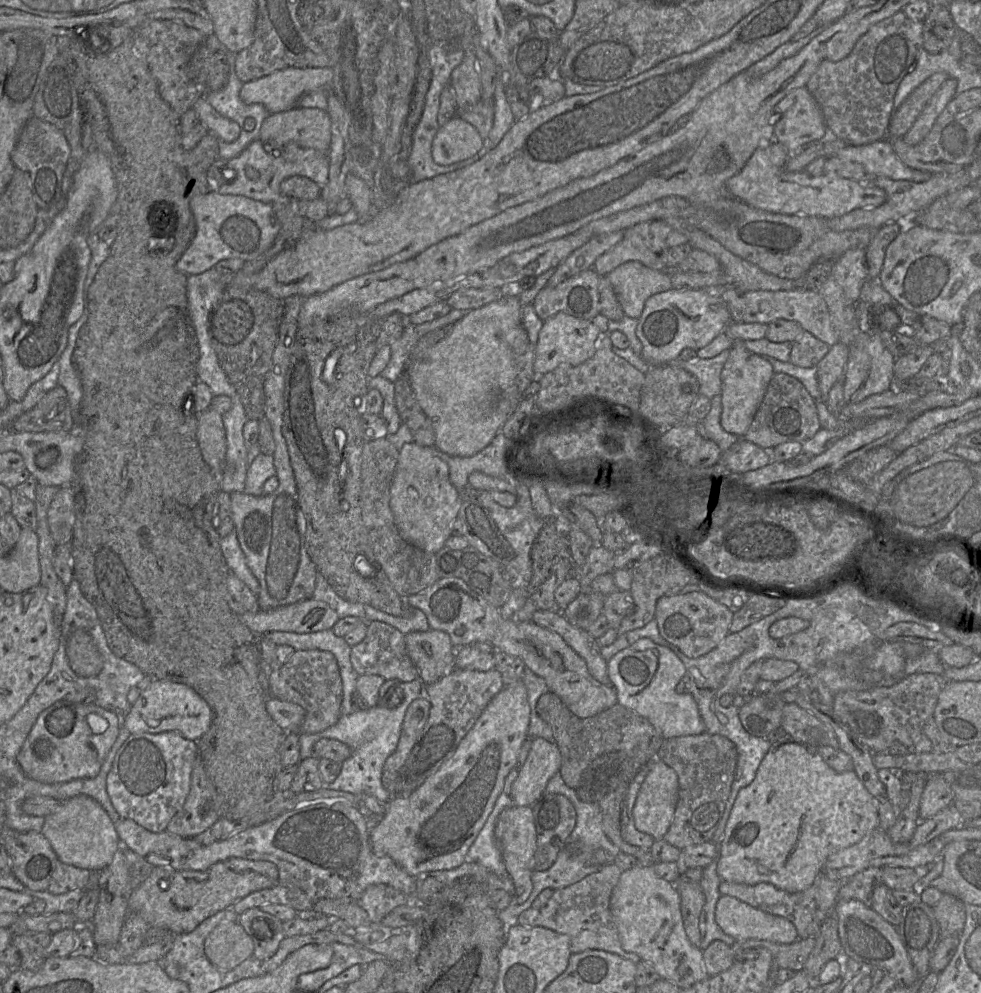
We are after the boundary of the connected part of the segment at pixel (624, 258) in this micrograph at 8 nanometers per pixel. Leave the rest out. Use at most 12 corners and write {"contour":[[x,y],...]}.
{"contour":[[660,220],[624,230],[592,268],[606,276],[625,262],[664,270],[672,231]]}

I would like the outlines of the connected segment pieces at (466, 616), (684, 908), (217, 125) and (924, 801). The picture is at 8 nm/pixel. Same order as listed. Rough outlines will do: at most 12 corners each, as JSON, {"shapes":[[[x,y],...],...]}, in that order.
{"shapes":[[[462,579],[408,596],[456,649],[521,658],[579,718],[618,702],[559,634]],[[683,875],[674,883],[680,895],[689,941],[701,944],[700,913],[705,895],[699,883]],[[200,97],[192,108],[217,139],[233,142],[239,125]],[[931,774],[922,792],[919,820],[952,804],[941,774]]]}

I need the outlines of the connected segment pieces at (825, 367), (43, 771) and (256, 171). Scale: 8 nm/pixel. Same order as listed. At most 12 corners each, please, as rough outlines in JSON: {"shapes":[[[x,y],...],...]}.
{"shapes":[[[838,342],[818,363],[821,400],[846,373],[849,346]],[[61,699],[17,756],[43,783],[94,778],[119,733],[94,702]],[[260,139],[222,160],[235,180],[217,193],[271,204],[290,176],[321,188],[325,152]]]}

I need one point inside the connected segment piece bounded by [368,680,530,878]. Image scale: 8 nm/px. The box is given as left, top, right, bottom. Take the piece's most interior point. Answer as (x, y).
(432, 828)

